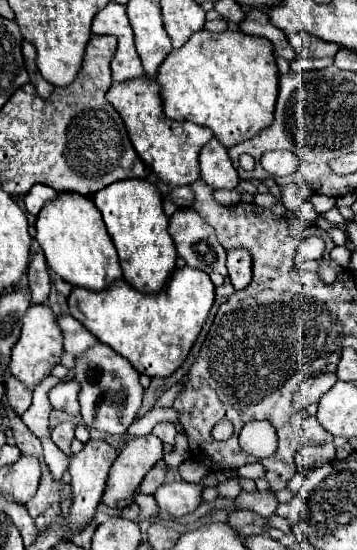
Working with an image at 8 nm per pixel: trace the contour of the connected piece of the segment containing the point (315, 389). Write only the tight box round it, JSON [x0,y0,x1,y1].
[294,374,338,410]

